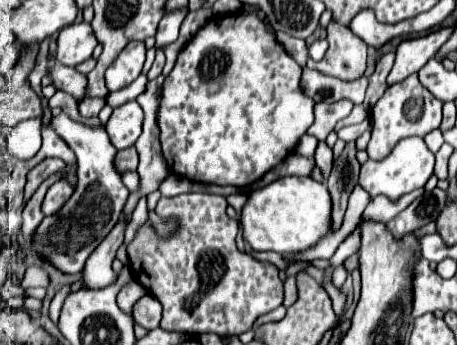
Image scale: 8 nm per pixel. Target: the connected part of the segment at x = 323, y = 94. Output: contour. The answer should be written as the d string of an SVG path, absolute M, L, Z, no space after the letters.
M303 69L301 77L301 87L313 101L339 101L339 99L349 99L355 105L363 103L365 99L365 89L369 81L367 77L361 77L357 81L341 81L335 77L327 77L319 73L317 69Z

